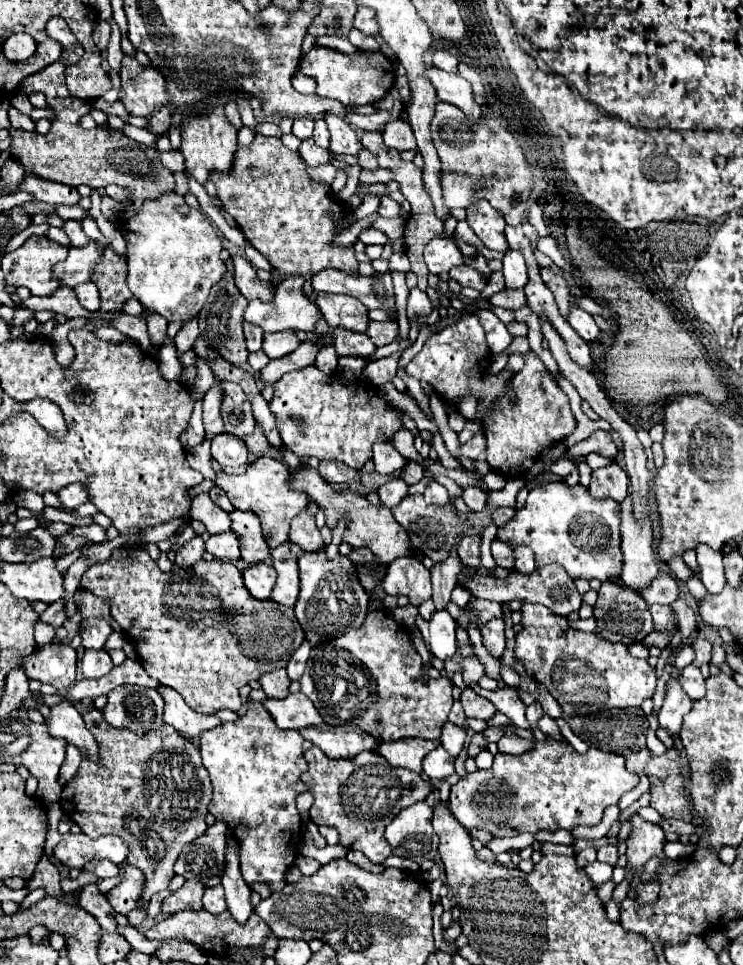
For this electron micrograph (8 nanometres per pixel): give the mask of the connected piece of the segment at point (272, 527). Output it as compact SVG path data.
M266 455L258 457L242 475L228 475L224 471L216 471L216 485L224 489L232 505L240 511L252 511L260 517L264 537L268 539L268 547L272 549L288 541L292 517L296 517L308 505L308 495L304 495L302 491L292 491L292 485L288 483L288 475L290 469L280 459L266 457Z

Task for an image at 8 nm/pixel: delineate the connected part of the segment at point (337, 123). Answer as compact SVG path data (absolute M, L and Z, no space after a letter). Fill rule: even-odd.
M326 113L324 115L326 123L328 123L328 129L330 129L330 151L336 153L336 155L358 155L364 145L360 143L356 131L350 127L350 123L338 115L332 115L332 113Z

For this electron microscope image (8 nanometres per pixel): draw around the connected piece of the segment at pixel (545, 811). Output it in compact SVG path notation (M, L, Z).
M548 739L546 743L536 743L534 749L522 755L508 755L498 753L494 757L494 765L486 771L478 769L474 773L464 775L450 791L450 811L452 815L464 825L464 829L484 829L494 837L512 837L518 833L532 833L538 831L558 831L558 829L574 829L578 825L598 825L602 821L602 813L608 805L616 805L618 799L632 791L638 785L638 775L632 775L624 767L624 757L600 751L590 747L586 755L576 753L568 743L558 743Z

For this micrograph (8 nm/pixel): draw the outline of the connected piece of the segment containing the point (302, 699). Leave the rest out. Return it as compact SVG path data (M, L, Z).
M290 693L286 699L268 699L264 707L280 729L304 729L324 725L314 703L302 693Z

